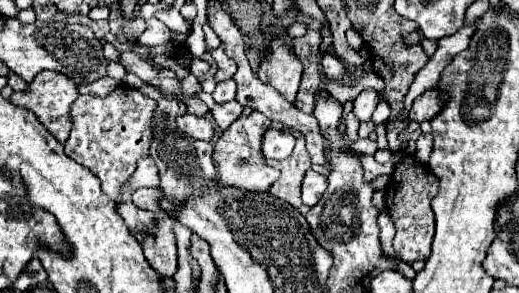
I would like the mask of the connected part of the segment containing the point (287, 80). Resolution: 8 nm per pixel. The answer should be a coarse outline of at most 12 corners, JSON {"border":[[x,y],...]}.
{"border":[[276,38],[258,78],[294,102],[302,64]]}

